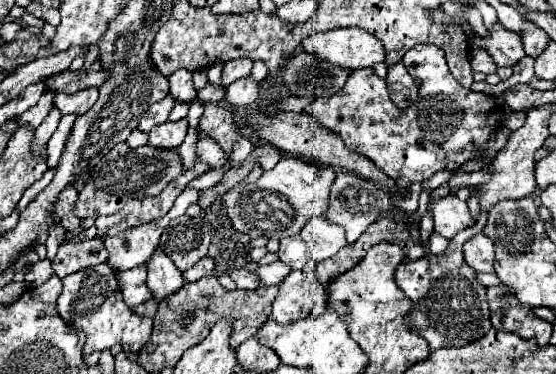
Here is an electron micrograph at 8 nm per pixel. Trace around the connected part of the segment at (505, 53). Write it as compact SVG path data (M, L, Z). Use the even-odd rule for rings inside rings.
M496 22L492 28L488 28L488 34L484 38L472 34L470 30L464 34L466 34L468 42L472 42L470 48L486 50L494 58L496 66L514 66L516 62L520 62L526 56L524 44L522 44L522 34L506 30L500 22Z

